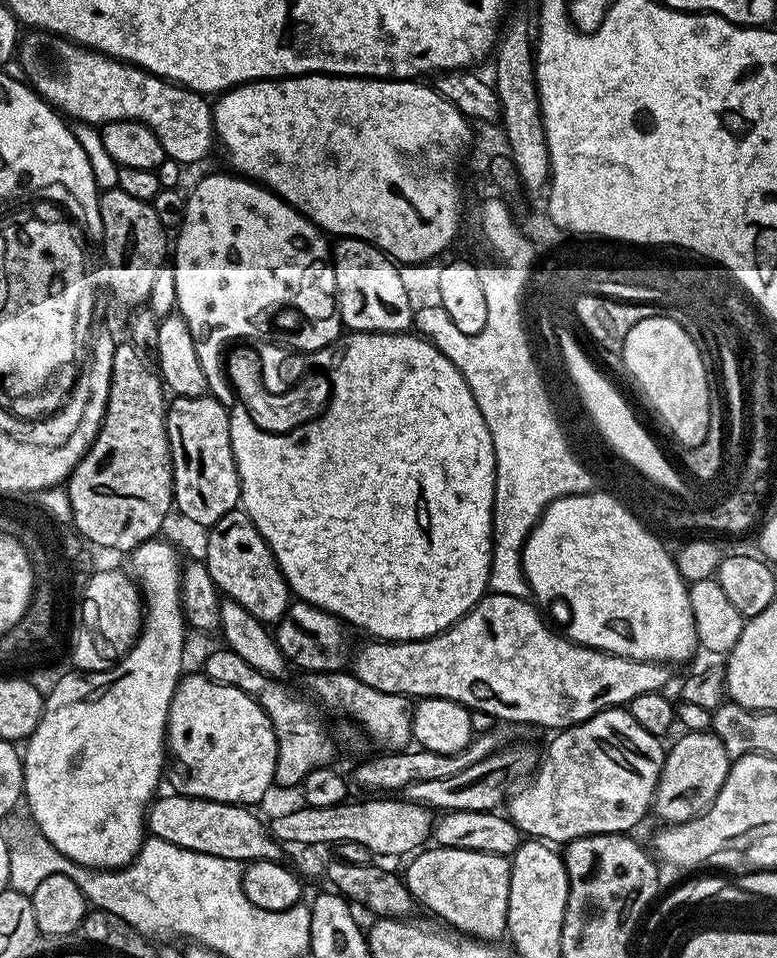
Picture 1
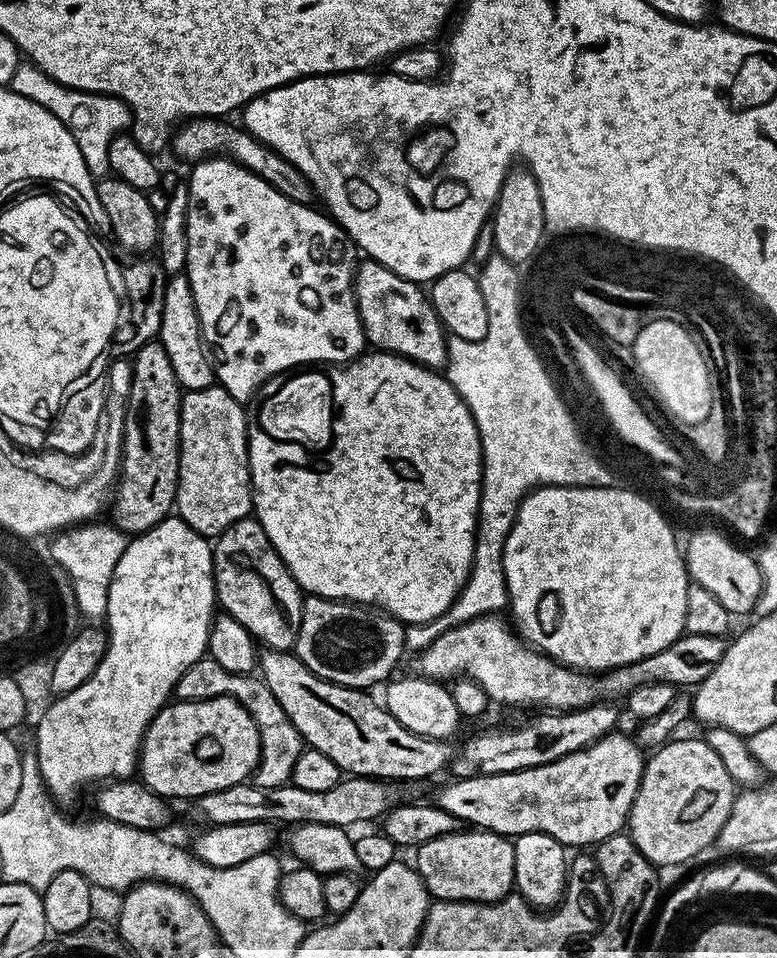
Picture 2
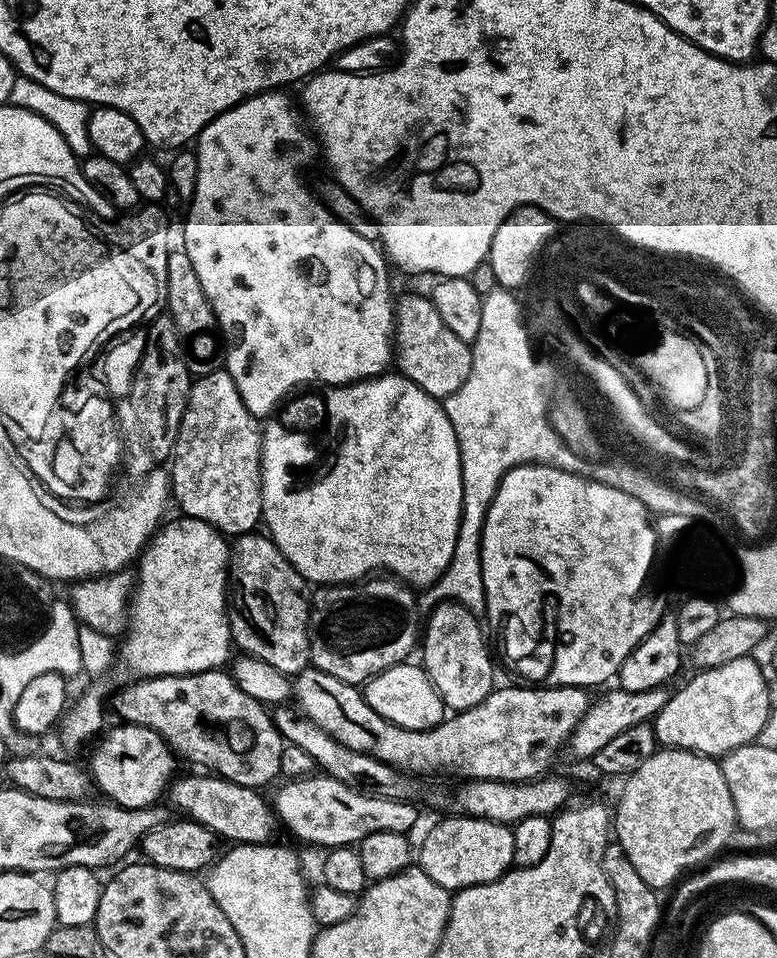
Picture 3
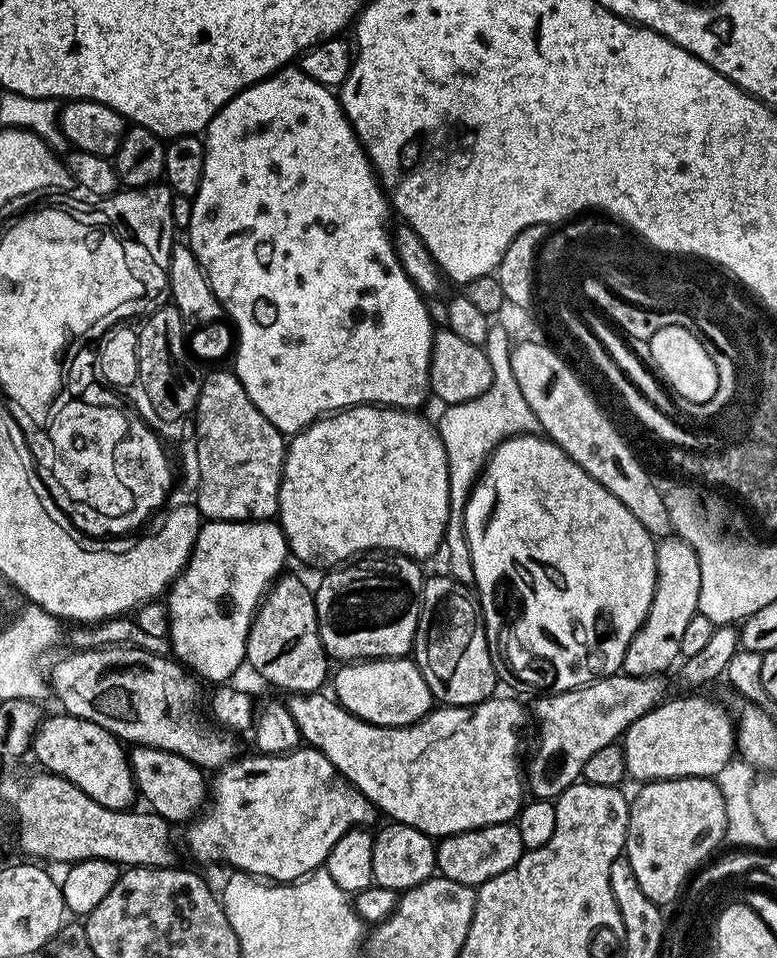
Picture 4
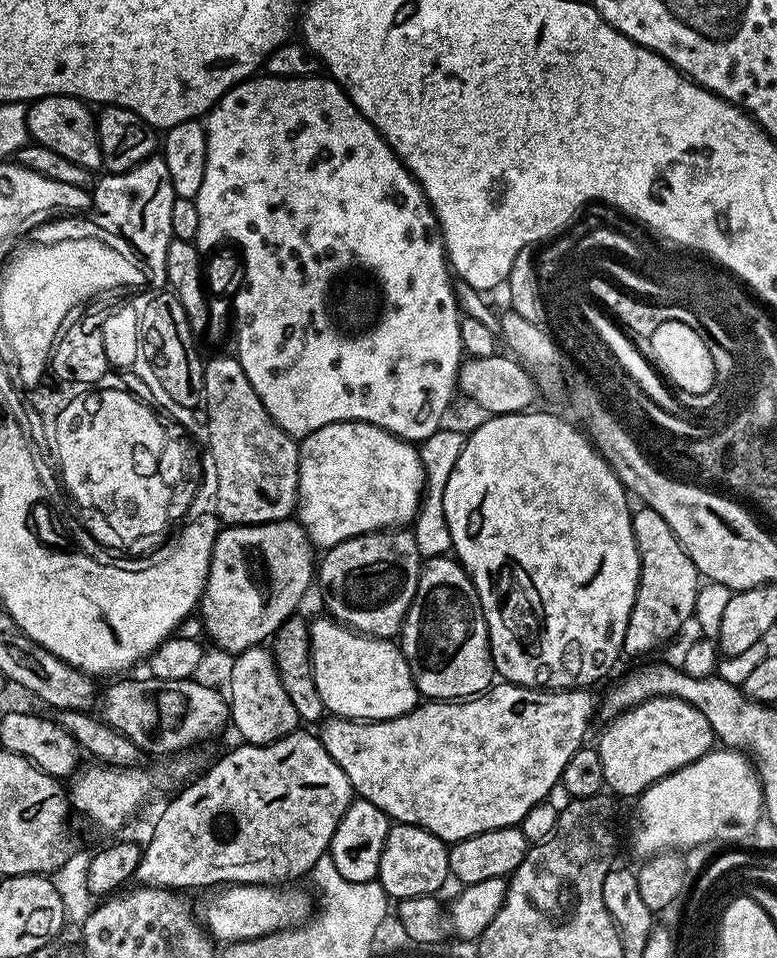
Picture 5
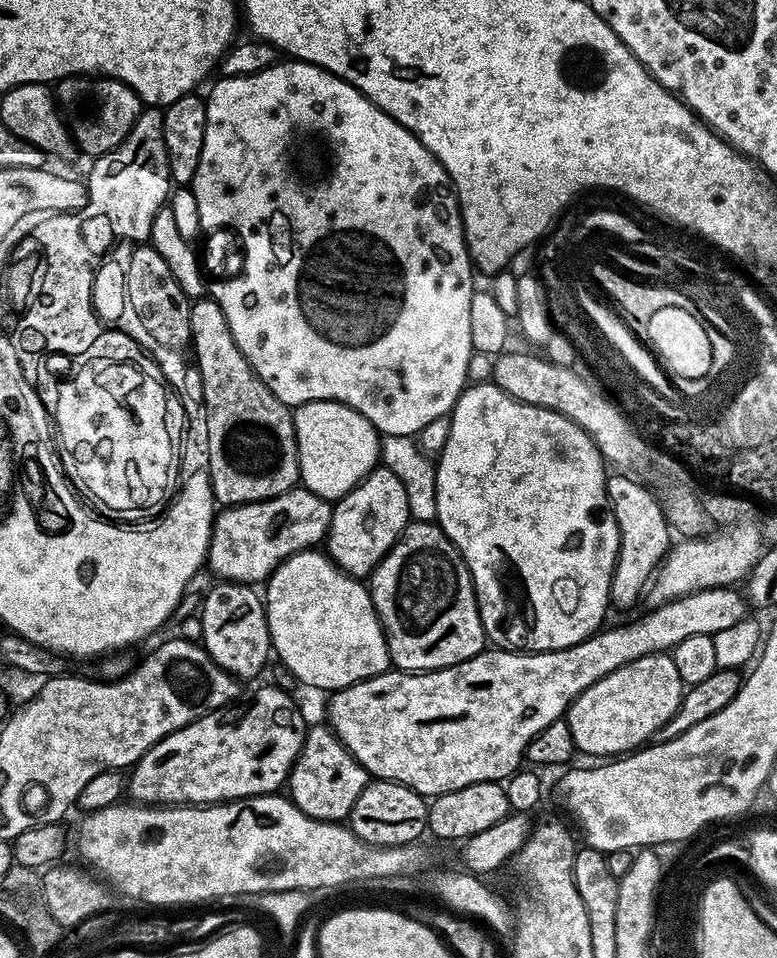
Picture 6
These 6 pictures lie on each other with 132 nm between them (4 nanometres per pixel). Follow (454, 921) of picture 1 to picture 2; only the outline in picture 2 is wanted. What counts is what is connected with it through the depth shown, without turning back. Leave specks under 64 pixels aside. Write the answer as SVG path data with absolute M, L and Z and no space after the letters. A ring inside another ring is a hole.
M457 830L434 838L415 849L414 867L424 884L428 887L429 897L436 900L465 900L475 904L493 904L513 891L514 878L514 843L509 837L500 836L487 830Z

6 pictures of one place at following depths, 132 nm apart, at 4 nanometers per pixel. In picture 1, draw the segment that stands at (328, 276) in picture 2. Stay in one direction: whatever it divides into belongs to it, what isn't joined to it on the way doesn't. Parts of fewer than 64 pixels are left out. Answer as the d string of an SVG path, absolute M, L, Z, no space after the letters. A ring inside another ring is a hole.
M216 172L213 176L204 176L192 188L192 193L187 193L185 199L184 221L178 228L180 237L174 240L174 256L176 260L172 264L174 270L174 286L178 286L178 298L176 299L176 312L182 318L186 318L186 326L190 326L190 338L194 338L194 350L198 350L198 362L202 362L202 371L206 373L209 393L218 402L225 406L236 403L238 397L236 389L226 371L226 352L224 347L231 340L240 340L243 336L264 336L272 328L272 319L279 314L283 308L293 308L298 315L304 319L304 325L292 332L292 344L297 353L316 352L325 348L328 344L335 344L342 336L342 325L336 311L336 283L334 282L334 266L332 265L332 248L330 240L321 229L317 228L311 220L305 218L296 208L291 208L283 198L276 195L271 188L256 183L255 180L245 178L240 174L227 176L224 172Z

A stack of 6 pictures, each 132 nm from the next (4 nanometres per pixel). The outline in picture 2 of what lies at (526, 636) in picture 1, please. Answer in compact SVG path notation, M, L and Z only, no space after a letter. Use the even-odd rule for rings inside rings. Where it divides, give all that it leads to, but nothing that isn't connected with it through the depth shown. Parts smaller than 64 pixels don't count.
M499 615L479 616L473 620L465 620L458 626L446 630L430 646L423 648L415 657L415 671L426 680L452 682L457 678L467 678L482 686L489 701L500 704L533 704L536 710L555 710L557 712L573 712L591 704L615 701L615 696L627 698L638 686L646 684L674 684L677 686L695 686L700 684L722 662L722 654L726 647L723 636L710 634L685 634L679 636L666 650L658 650L650 658L642 658L633 664L624 664L621 668L609 668L607 672L593 674L578 668L568 668L557 660L551 660L543 652L529 646L513 629L507 619Z

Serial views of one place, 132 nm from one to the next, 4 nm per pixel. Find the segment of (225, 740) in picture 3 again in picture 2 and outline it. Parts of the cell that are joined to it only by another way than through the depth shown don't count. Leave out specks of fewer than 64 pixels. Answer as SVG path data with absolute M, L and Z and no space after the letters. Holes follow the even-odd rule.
M205 658L194 662L194 666L190 666L186 674L182 674L182 678L176 683L174 696L176 700L205 700L219 696L237 700L254 718L254 726L258 726L260 735L260 761L254 773L254 783L263 788L273 788L291 781L294 762L298 762L306 745L290 722L286 710L278 706L278 698L270 694L263 680L252 674L230 674L230 670L222 670L218 662Z

